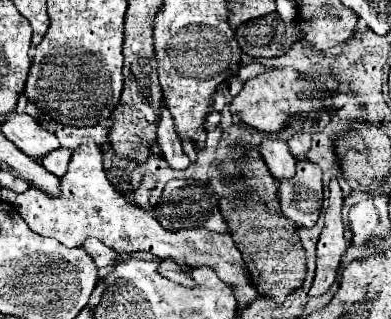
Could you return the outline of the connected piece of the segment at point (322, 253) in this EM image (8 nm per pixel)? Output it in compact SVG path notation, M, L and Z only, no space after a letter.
M333 179L329 183L329 207L325 211L325 229L321 233L321 239L317 243L317 273L313 287L309 295L323 295L333 285L341 257L351 245L351 241L345 237L345 229L341 223L341 205L343 205L343 191L339 187L339 181Z

